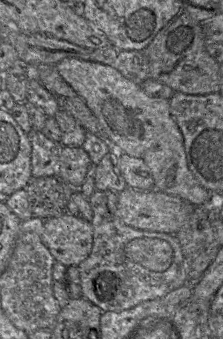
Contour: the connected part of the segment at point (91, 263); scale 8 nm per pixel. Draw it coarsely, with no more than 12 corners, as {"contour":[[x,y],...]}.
{"contour":[[96,190],[82,297],[103,312],[189,283],[175,235],[118,216]]}

